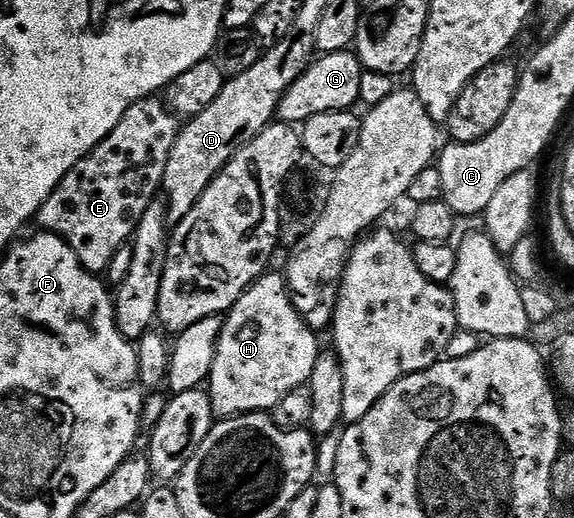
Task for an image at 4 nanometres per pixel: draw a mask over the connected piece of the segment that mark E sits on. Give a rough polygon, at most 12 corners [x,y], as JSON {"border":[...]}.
{"border":[[150,98],[38,211],[105,272],[163,190]]}

